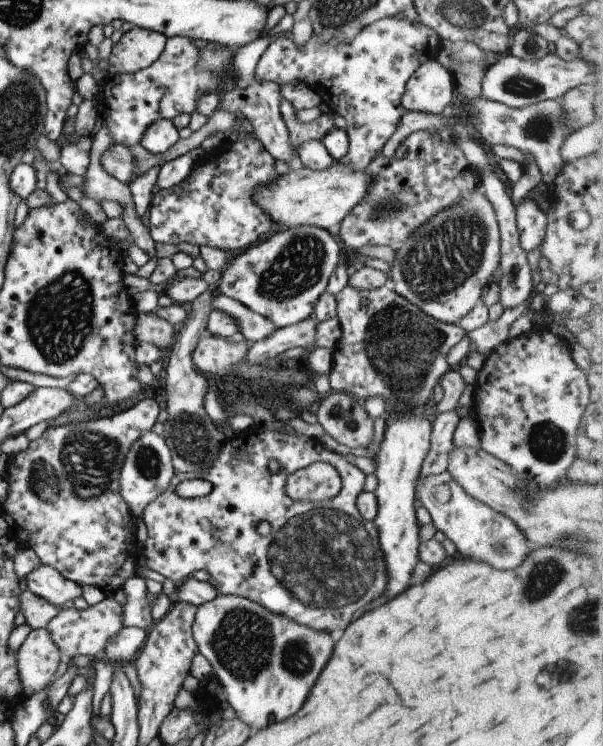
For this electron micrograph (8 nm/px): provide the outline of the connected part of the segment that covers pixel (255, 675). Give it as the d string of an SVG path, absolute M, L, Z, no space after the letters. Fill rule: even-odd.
M232 594L217 595L198 607L192 636L199 653L210 661L212 676L224 687L225 700L254 730L286 720L302 708L334 648L330 632L301 625Z

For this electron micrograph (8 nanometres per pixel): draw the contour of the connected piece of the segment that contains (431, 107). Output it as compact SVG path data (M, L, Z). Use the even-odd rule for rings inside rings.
M431 59L420 64L410 76L401 103L407 112L443 114L452 103L454 87L451 72Z

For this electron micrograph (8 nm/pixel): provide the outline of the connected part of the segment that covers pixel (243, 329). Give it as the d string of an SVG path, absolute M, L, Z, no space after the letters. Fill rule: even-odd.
M224 294L212 298L212 308L232 316L240 328L240 337L247 340L249 344L268 338L276 326L261 314L251 311L250 308L239 303L237 300Z

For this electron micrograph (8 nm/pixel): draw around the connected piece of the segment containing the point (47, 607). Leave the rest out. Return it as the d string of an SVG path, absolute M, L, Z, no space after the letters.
M25 589L24 592L20 593L20 611L26 618L26 624L31 629L46 628L48 623L53 618L56 618L60 612L64 609L73 607L73 600L68 600L62 608L56 606L56 604L50 604L48 600L40 596L36 596L30 590Z

